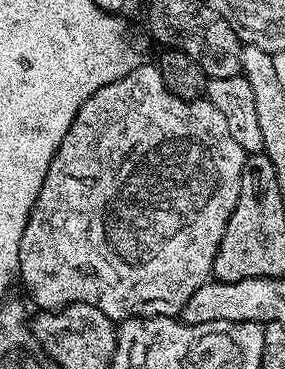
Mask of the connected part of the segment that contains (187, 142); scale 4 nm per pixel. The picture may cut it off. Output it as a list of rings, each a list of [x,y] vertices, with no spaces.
[[[144,62],[134,68],[125,78],[117,82],[109,82],[101,86],[77,110],[77,118],[73,126],[61,138],[61,146],[57,146],[57,154],[53,154],[53,162],[49,162],[49,170],[45,174],[45,182],[37,194],[37,202],[31,211],[29,222],[25,226],[25,234],[21,238],[19,251],[18,279],[23,280],[27,292],[31,295],[30,303],[36,304],[39,310],[54,310],[70,304],[88,304],[97,306],[101,314],[111,320],[122,322],[137,316],[173,316],[182,313],[185,302],[197,294],[200,286],[212,279],[213,258],[217,258],[217,246],[221,246],[221,234],[225,234],[225,226],[237,206],[237,194],[241,190],[241,170],[245,153],[233,134],[229,134],[229,125],[225,118],[206,98],[182,100],[172,94],[165,86],[165,78],[161,78],[161,70],[154,63]]]

